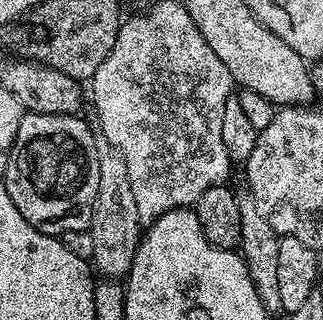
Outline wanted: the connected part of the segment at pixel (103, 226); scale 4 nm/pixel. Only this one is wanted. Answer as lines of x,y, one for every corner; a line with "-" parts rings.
100,143
96,146
98,155
98,191
92,204
92,221
86,230
92,236
92,257
90,265
101,278
127,278
134,263
134,255
140,246
142,226
138,219
138,207
134,203
134,191
130,187
130,175
126,163
115,147

